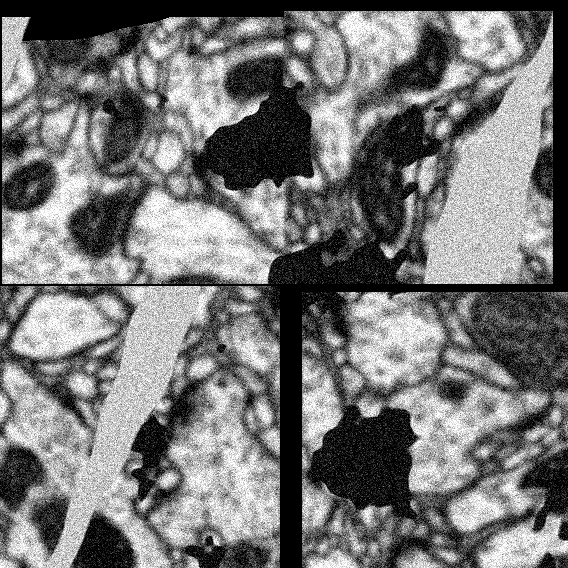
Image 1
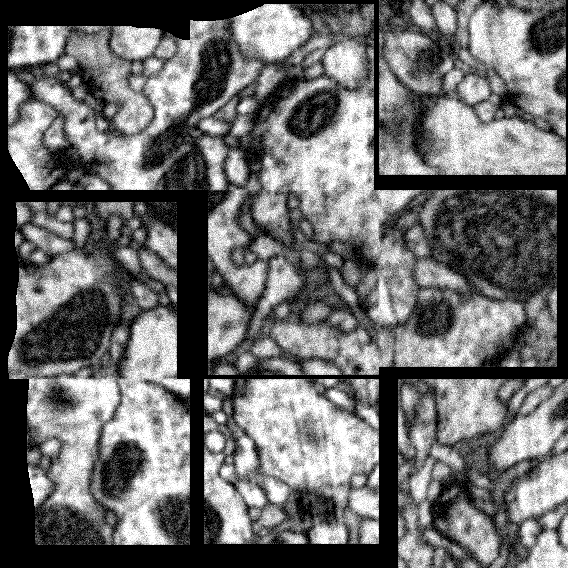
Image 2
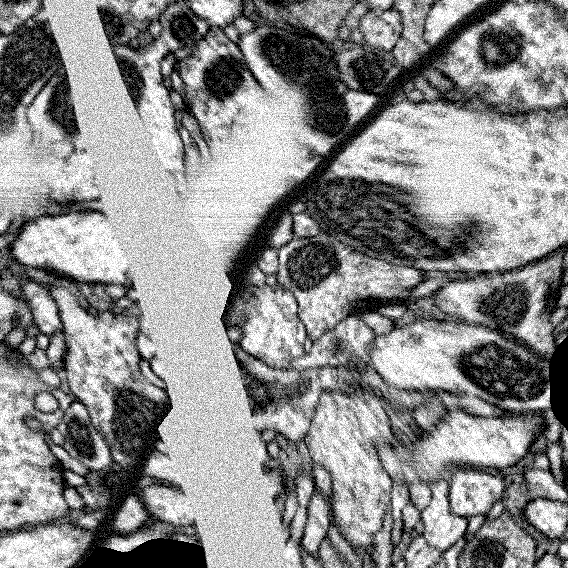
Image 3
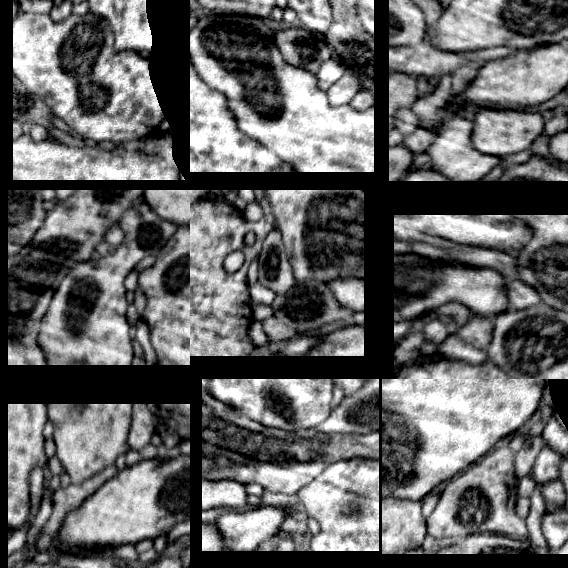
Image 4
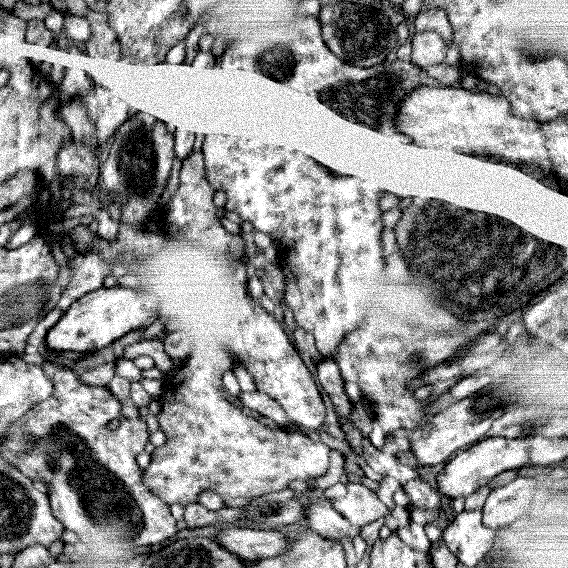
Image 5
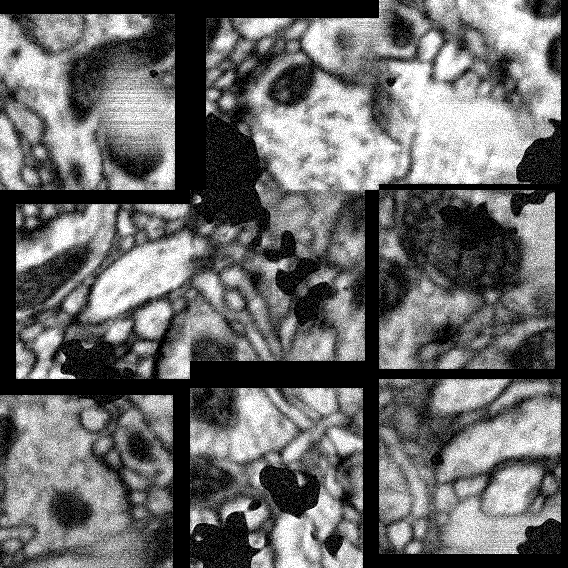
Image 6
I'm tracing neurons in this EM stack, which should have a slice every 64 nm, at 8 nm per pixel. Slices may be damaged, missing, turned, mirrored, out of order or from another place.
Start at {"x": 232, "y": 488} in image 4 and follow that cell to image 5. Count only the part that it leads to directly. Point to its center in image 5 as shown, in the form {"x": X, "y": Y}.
{"x": 362, "y": 505}

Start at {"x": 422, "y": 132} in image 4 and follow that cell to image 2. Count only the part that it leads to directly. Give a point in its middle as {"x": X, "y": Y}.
{"x": 551, "y": 521}

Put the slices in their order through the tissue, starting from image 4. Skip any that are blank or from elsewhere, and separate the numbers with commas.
4, 3, 6, 2, 1, 5

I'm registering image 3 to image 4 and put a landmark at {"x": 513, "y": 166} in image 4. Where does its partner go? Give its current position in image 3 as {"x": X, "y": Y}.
{"x": 481, "y": 529}

